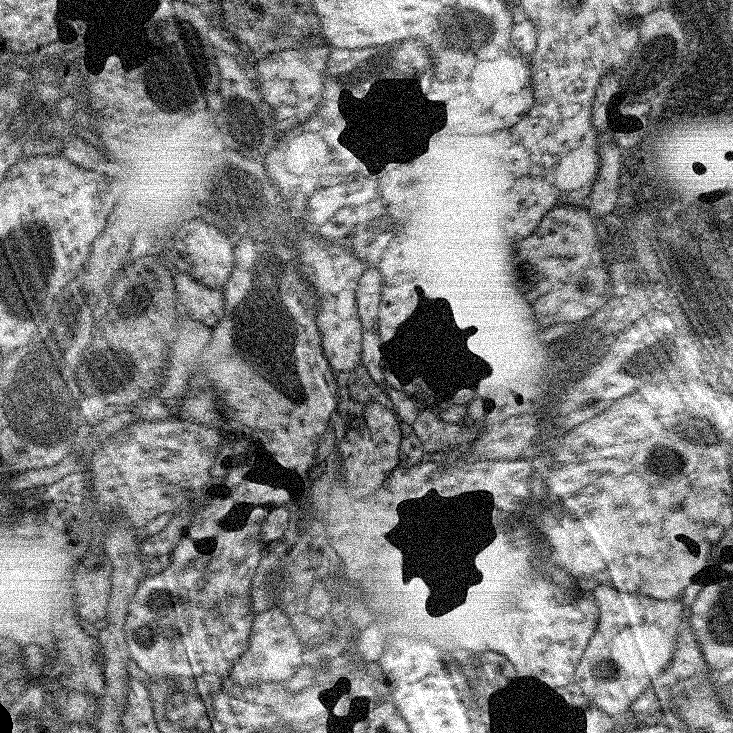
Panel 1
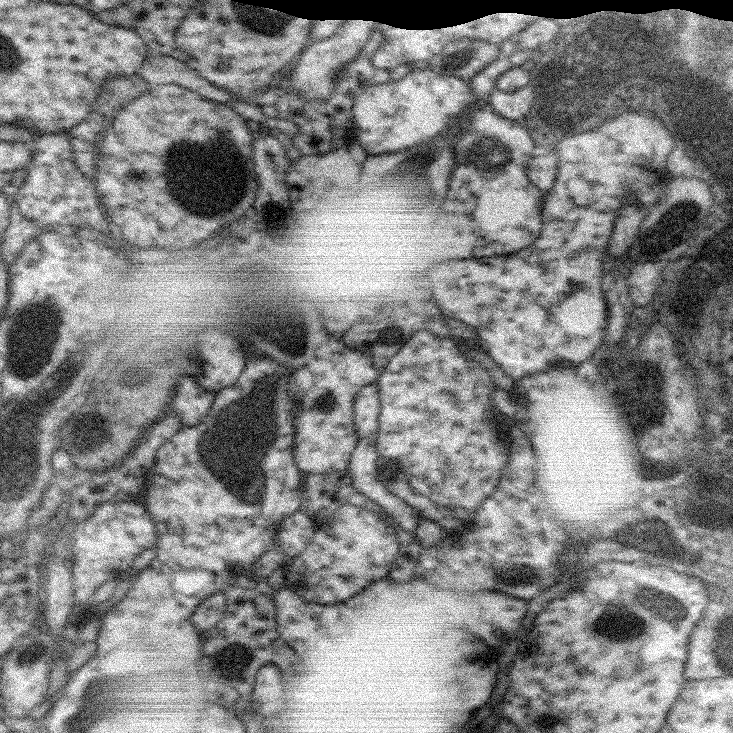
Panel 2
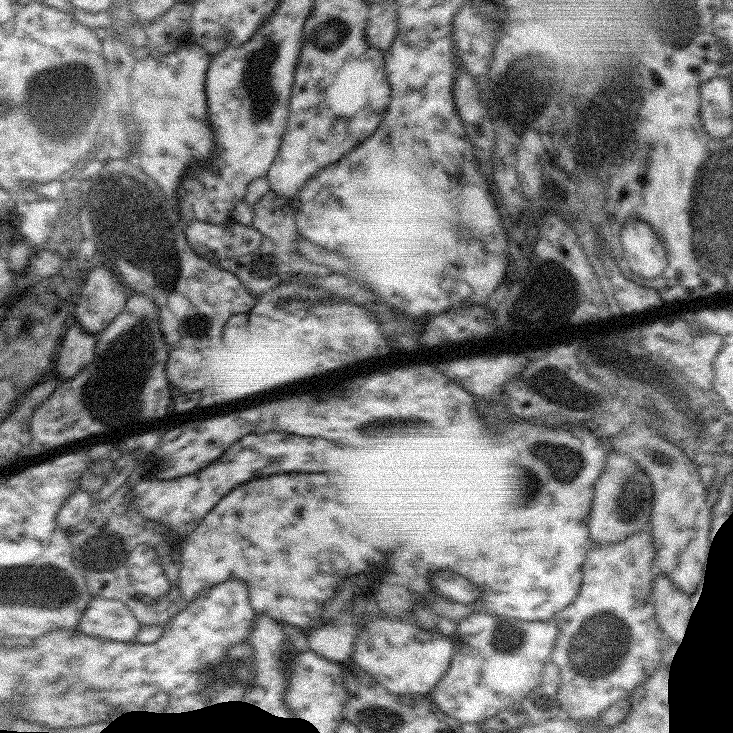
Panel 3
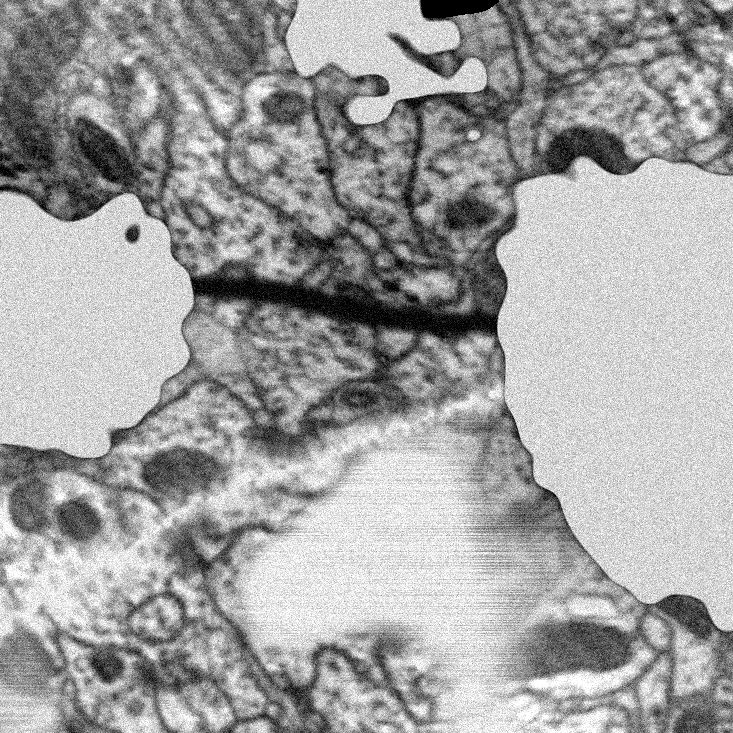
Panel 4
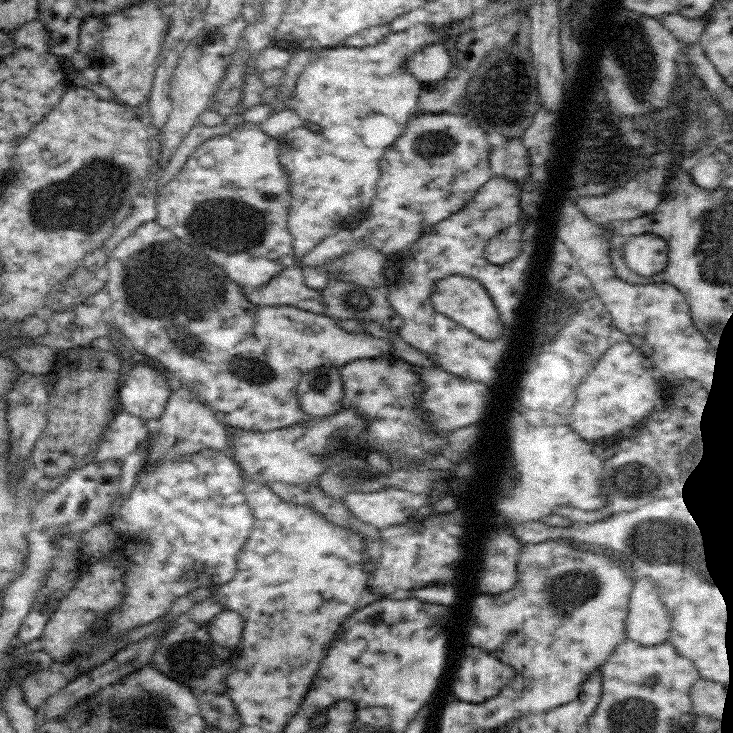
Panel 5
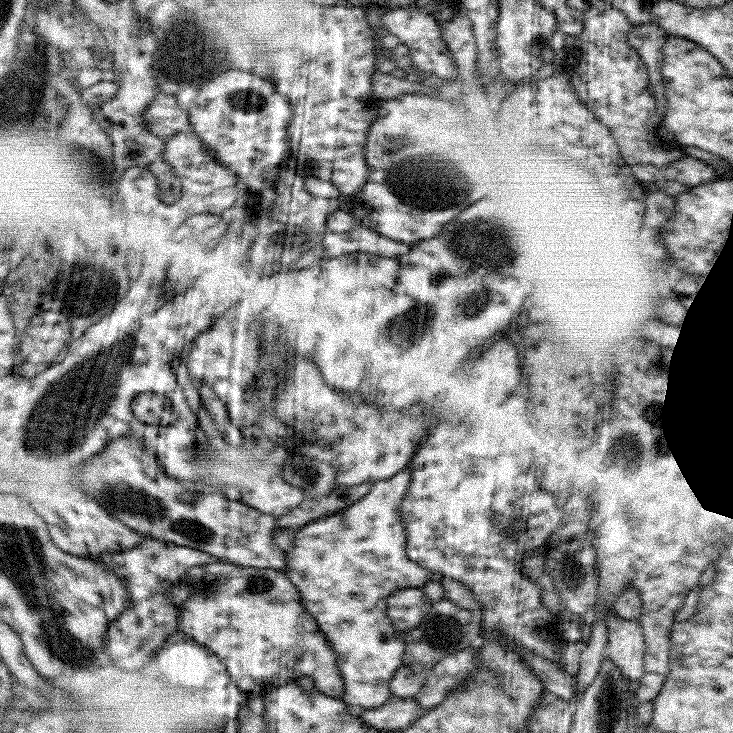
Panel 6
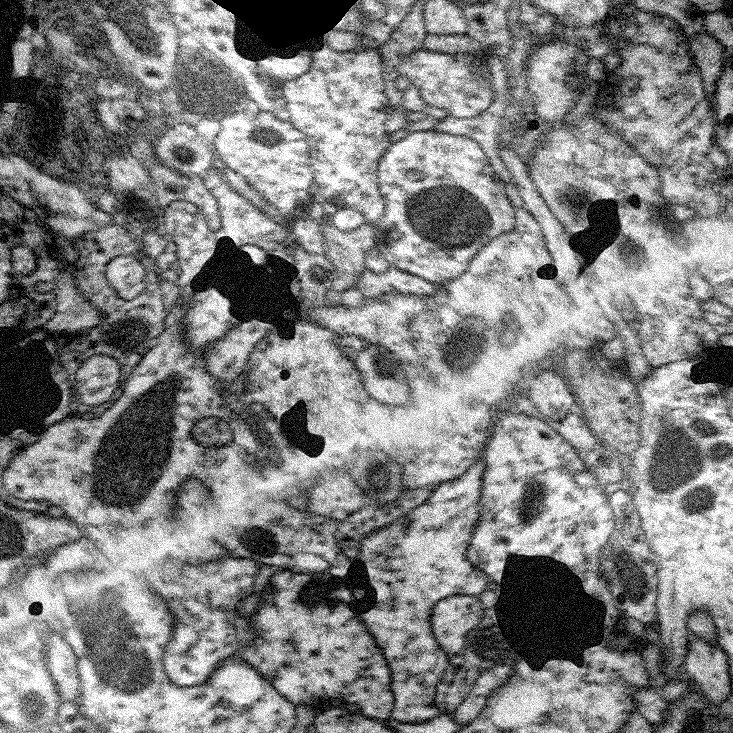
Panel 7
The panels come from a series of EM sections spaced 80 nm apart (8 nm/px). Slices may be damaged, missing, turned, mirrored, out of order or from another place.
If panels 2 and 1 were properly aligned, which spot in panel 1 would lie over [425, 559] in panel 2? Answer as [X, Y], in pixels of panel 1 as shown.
[425, 450]

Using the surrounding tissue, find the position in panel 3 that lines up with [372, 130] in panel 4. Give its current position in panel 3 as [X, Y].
[251, 74]

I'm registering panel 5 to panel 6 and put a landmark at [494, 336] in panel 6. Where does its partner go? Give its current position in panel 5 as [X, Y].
[155, 368]

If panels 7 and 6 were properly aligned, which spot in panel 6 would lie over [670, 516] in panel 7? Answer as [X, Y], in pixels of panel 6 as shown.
[624, 513]

